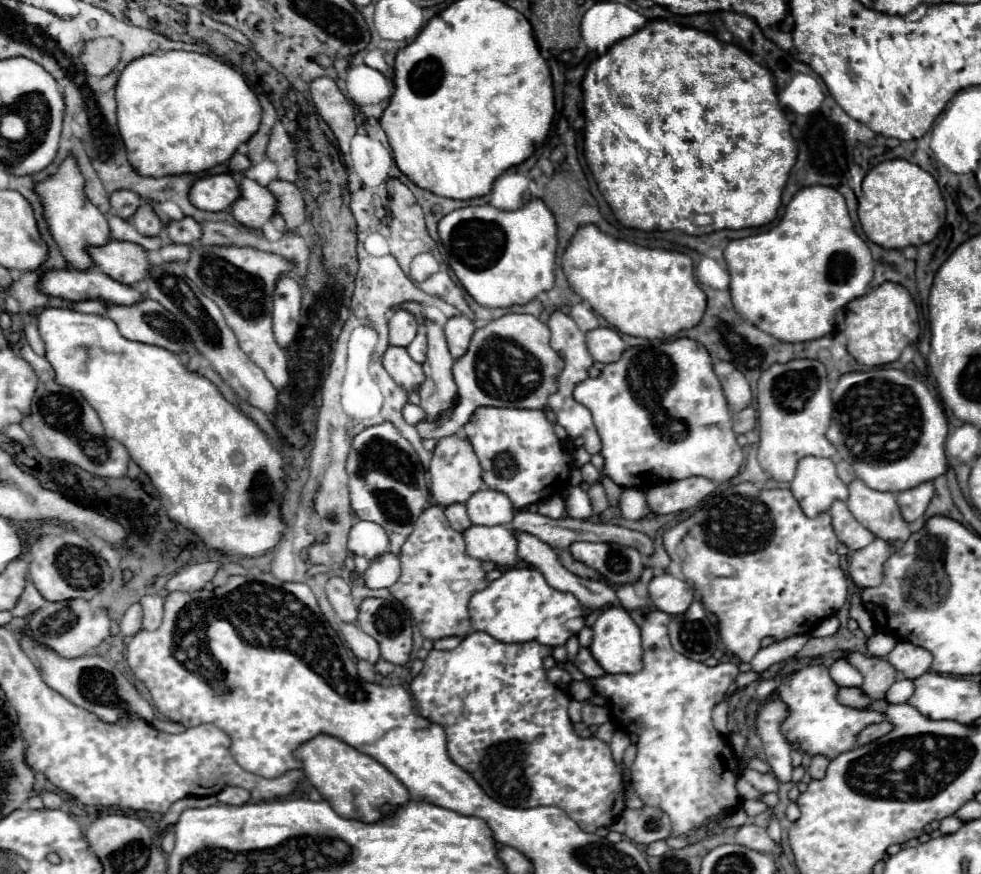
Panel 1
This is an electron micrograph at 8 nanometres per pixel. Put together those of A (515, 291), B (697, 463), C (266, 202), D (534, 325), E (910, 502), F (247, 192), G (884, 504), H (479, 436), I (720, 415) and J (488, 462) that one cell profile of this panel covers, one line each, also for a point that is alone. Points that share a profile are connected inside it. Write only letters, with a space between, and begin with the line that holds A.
A
B I
C F
D
E
G
H J

